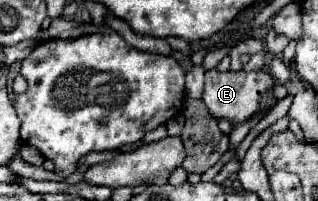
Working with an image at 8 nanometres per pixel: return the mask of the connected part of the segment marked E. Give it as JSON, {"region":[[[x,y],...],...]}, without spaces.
{"region":[[[212,69],[206,73],[202,101],[206,103],[210,115],[214,115],[216,119],[228,119],[232,125],[240,125],[240,123],[248,121],[250,117],[258,115],[260,109],[268,109],[278,103],[278,99],[274,97],[274,85],[276,85],[276,79],[266,71],[238,71],[238,73],[226,71],[226,73],[220,73],[220,71]]]}

